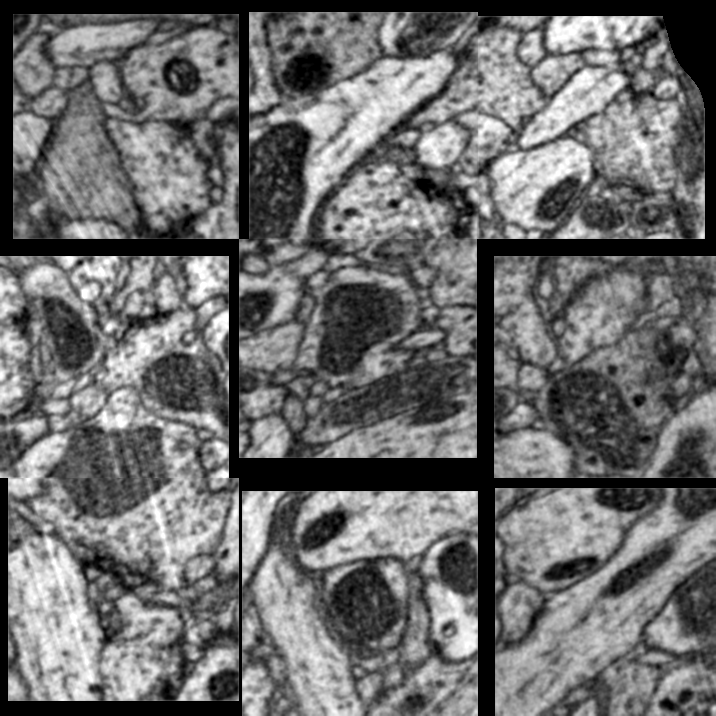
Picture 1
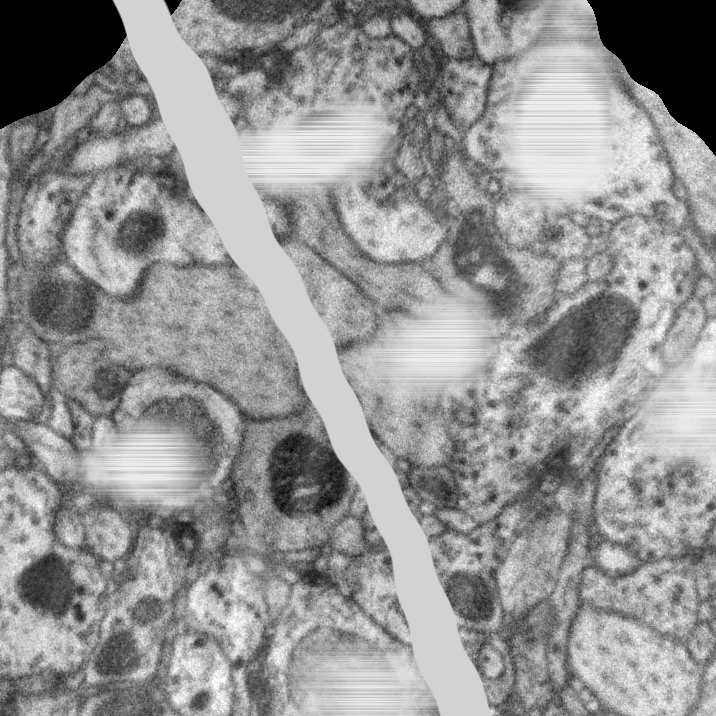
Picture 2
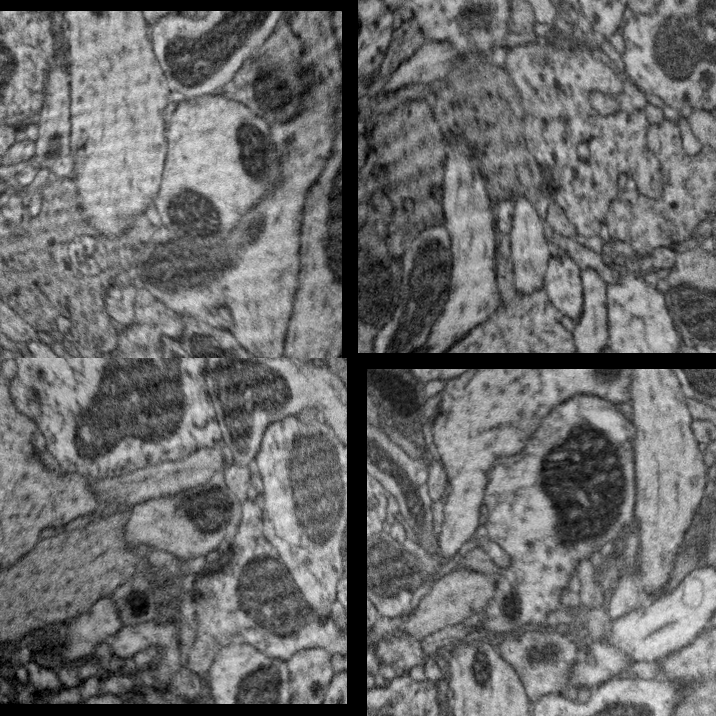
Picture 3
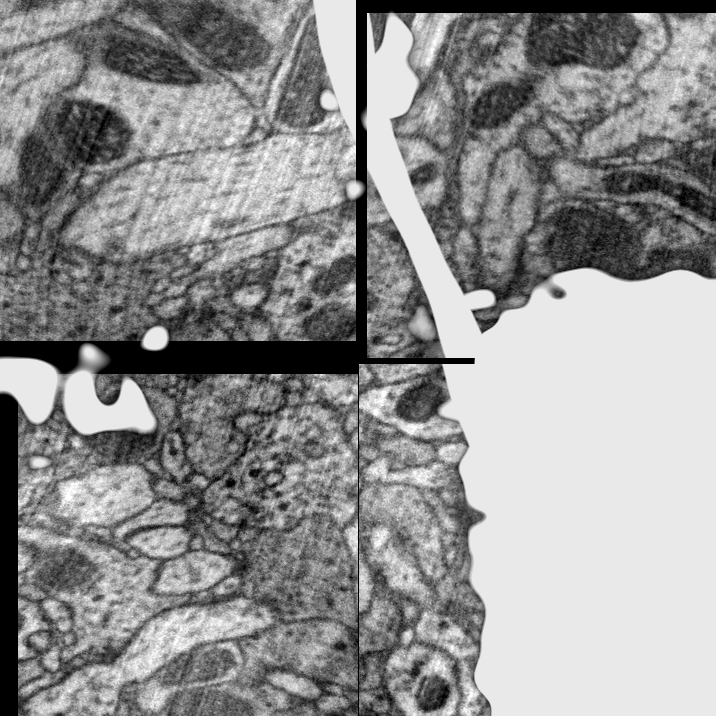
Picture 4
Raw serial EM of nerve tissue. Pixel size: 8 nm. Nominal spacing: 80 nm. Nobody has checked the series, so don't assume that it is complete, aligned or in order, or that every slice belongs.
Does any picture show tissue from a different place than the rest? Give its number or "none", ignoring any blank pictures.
2

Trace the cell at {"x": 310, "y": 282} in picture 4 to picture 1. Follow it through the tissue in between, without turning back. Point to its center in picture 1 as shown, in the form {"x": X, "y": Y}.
{"x": 366, "y": 313}

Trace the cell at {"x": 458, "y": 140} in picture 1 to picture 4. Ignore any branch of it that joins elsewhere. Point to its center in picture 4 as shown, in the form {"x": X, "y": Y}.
{"x": 195, "y": 571}

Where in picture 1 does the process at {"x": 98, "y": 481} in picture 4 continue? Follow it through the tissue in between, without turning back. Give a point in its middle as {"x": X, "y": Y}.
{"x": 536, "y": 188}

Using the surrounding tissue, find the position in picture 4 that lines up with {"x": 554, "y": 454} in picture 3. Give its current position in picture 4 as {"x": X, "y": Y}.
{"x": 627, "y": 55}

